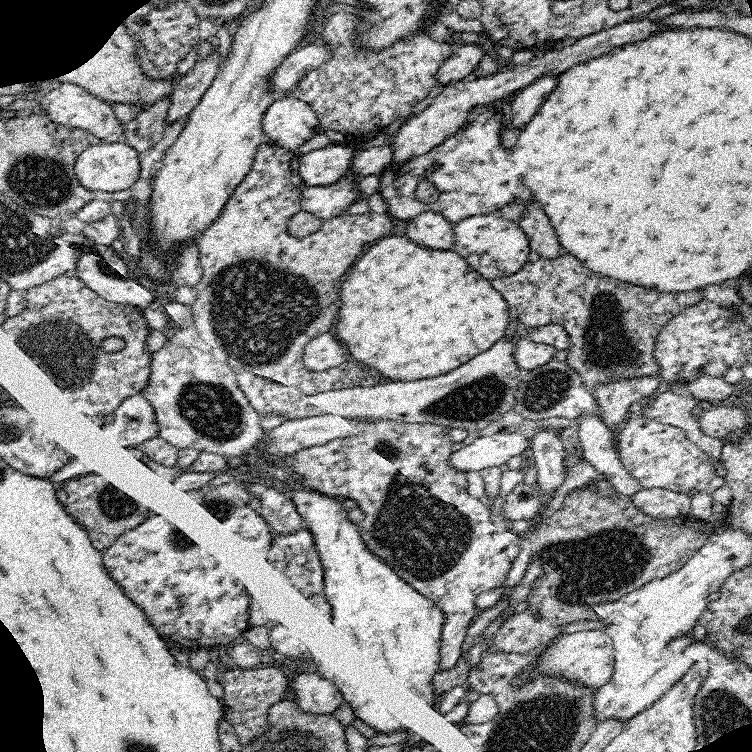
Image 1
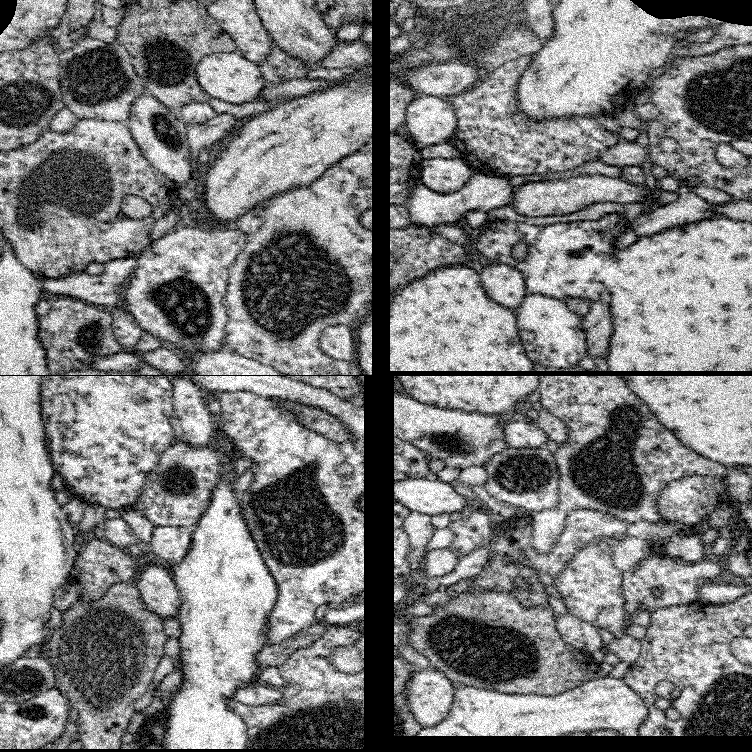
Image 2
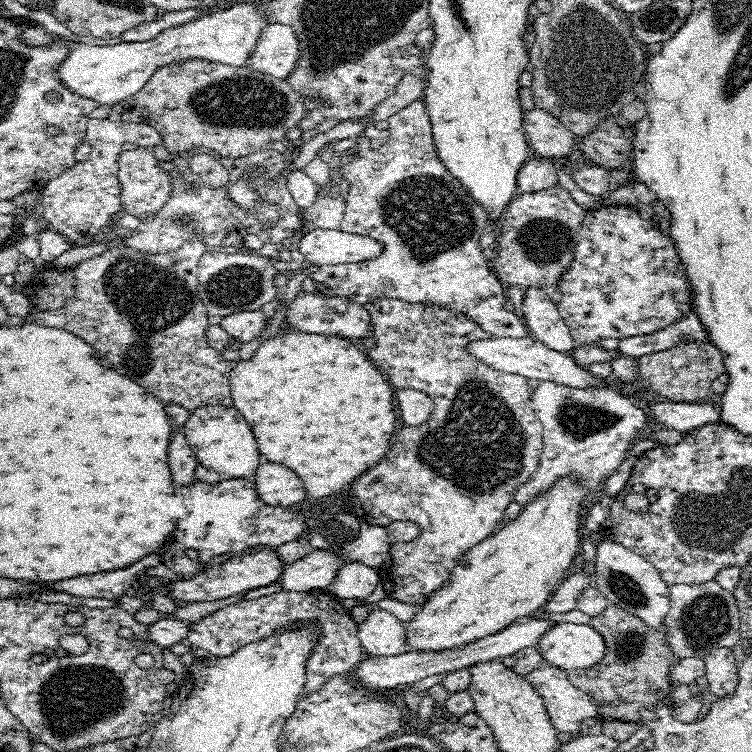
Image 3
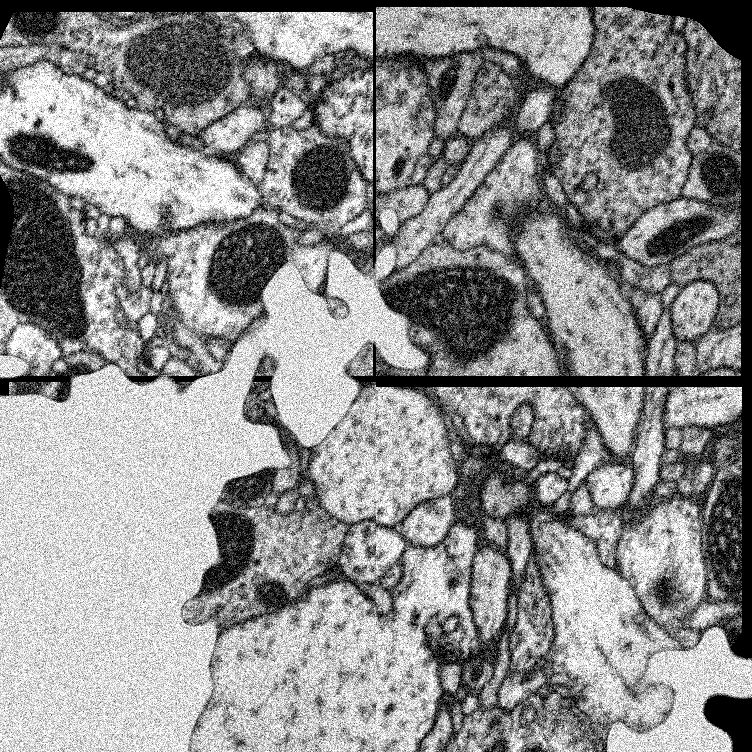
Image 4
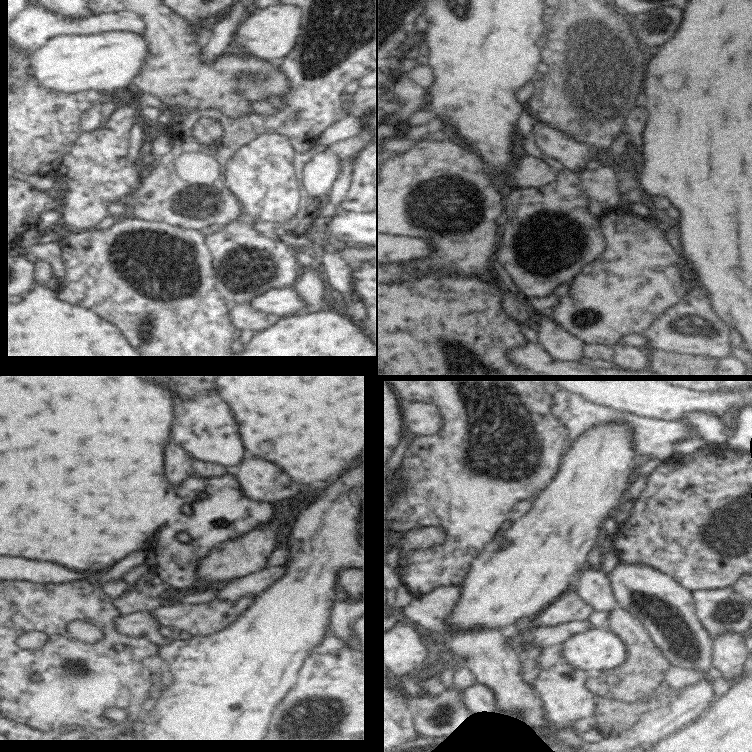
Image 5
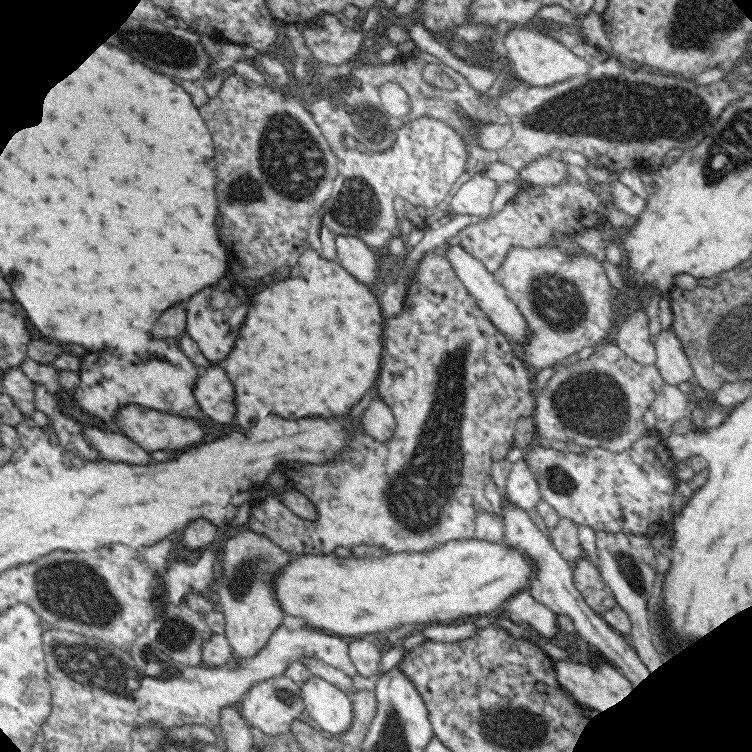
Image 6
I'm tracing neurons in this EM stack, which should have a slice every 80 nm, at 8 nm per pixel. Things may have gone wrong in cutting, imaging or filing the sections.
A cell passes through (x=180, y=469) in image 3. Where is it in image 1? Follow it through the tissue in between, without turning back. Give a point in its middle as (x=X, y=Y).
(x=538, y=229)

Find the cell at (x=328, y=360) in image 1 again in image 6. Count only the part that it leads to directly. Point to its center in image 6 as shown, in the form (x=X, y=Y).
(x=378, y=422)

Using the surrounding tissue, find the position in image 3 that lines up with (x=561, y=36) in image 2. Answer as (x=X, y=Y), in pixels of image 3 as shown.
(x=262, y=734)

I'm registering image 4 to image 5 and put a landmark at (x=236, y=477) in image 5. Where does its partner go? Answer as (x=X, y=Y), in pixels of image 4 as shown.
(x=416, y=549)

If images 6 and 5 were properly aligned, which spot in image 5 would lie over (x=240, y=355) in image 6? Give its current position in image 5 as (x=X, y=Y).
(x=250, y=439)

